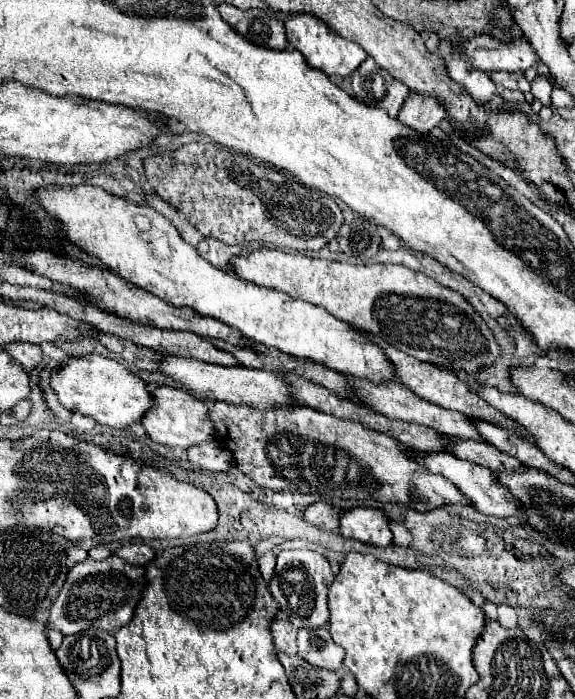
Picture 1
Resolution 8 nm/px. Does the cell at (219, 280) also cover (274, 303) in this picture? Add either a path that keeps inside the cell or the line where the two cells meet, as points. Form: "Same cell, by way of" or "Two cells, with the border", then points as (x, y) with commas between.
Same cell, by way of (273, 303)

